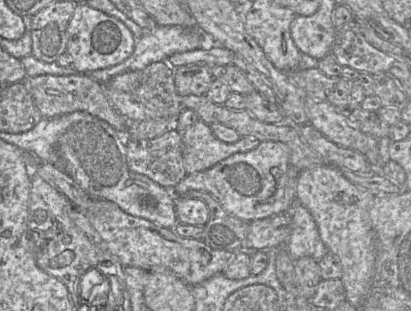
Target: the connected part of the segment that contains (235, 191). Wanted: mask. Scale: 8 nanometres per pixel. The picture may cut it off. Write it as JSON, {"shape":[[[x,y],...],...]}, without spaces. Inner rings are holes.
{"shape":[[[261,141],[259,145],[243,153],[235,153],[202,172],[186,175],[170,189],[175,198],[191,190],[209,193],[230,215],[247,222],[266,219],[287,212],[296,200],[288,169],[291,152],[284,143]]]}

